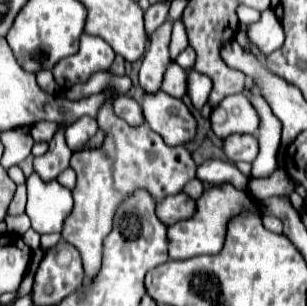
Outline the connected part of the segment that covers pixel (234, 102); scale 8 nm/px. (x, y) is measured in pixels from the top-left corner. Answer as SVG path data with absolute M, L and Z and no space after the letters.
M234 94L212 110L210 124L212 132L224 140L232 134L254 134L260 126L260 116L244 94Z

